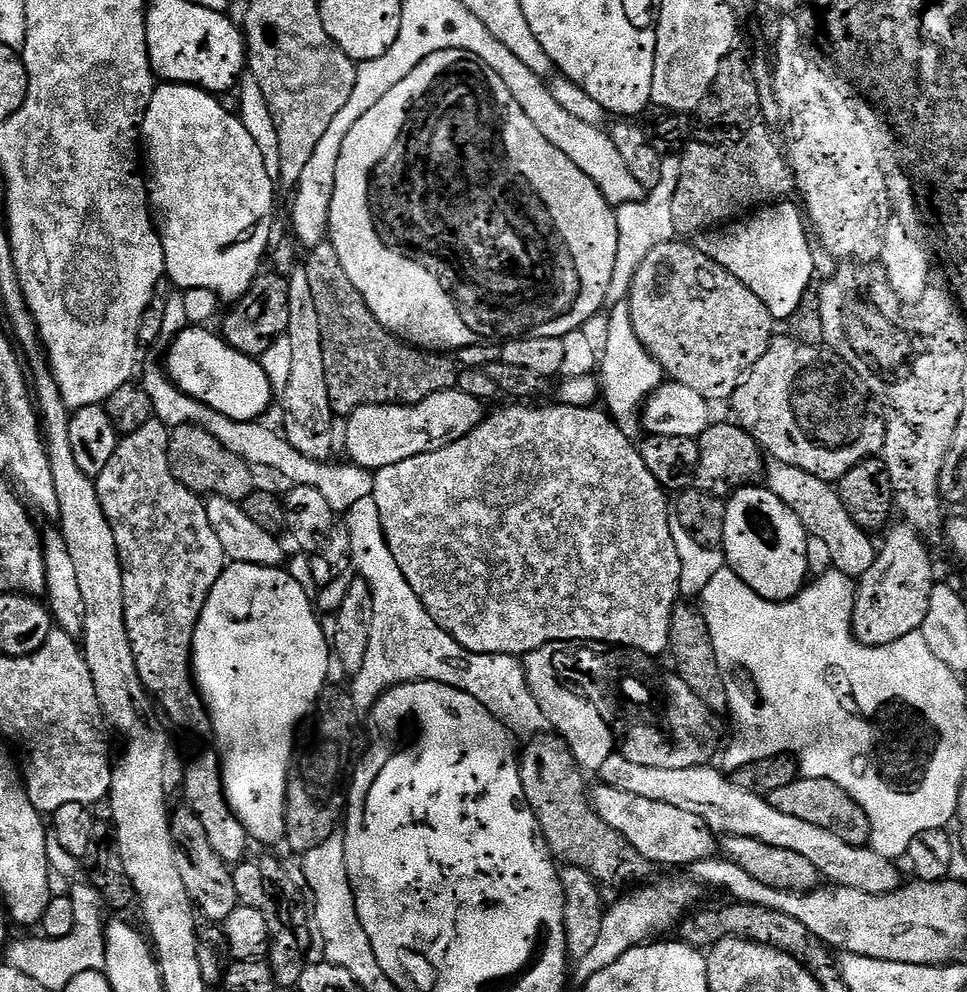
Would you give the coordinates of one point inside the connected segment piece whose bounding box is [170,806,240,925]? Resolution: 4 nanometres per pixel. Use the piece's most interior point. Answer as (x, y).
(208, 879)

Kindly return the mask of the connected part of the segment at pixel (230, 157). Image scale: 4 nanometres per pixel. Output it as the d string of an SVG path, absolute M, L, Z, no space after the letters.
M164 82L153 91L150 106L144 115L142 156L146 161L151 207L157 217L164 216L159 234L164 247L167 279L172 279L180 290L205 288L221 301L239 300L260 275L260 263L263 260L265 263L266 253L273 243L272 219L276 216L278 197L274 177L266 174L262 150L258 150L254 138L250 138L250 130L246 130L239 115L222 110L219 99L213 93L194 88L191 84Z

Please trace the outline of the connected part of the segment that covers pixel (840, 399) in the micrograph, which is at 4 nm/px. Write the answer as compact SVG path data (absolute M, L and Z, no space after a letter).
M787 334L777 335L772 339L766 354L762 354L762 358L758 358L758 362L740 381L740 385L736 388L736 393L732 395L730 407L736 411L736 416L734 416L735 423L748 431L771 459L778 462L786 462L786 466L794 466L798 470L806 470L806 474L814 474L818 478L829 482L840 481L851 468L861 464L863 460L879 457L884 450L884 439L886 438L886 430L884 429L885 417L883 415L880 416L881 409L878 407L872 393L868 391L868 388L862 382L860 375L831 347L821 346L815 348L814 346L806 346Z

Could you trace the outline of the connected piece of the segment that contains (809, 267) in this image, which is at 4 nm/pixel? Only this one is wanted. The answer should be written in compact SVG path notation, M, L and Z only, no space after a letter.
M773 202L743 218L699 233L694 240L706 258L718 262L742 286L754 290L776 322L786 322L794 314L798 302L802 302L814 283L814 244L808 241L806 216L788 203L792 202Z

